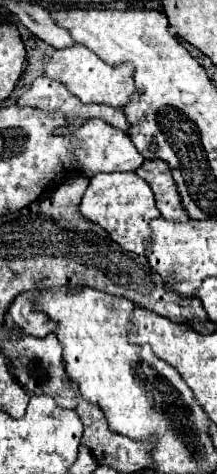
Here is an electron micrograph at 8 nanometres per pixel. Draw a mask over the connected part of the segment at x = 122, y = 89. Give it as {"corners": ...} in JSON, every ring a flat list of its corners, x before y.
{"corners":[[79,43,73,47,67,47,67,49,55,51,53,57,49,59,49,63,45,65,45,75,49,79,61,81,83,103,103,103,109,107,123,109,135,91,131,65,111,67,105,61,101,61,93,51,89,51,85,45,79,45]]}

